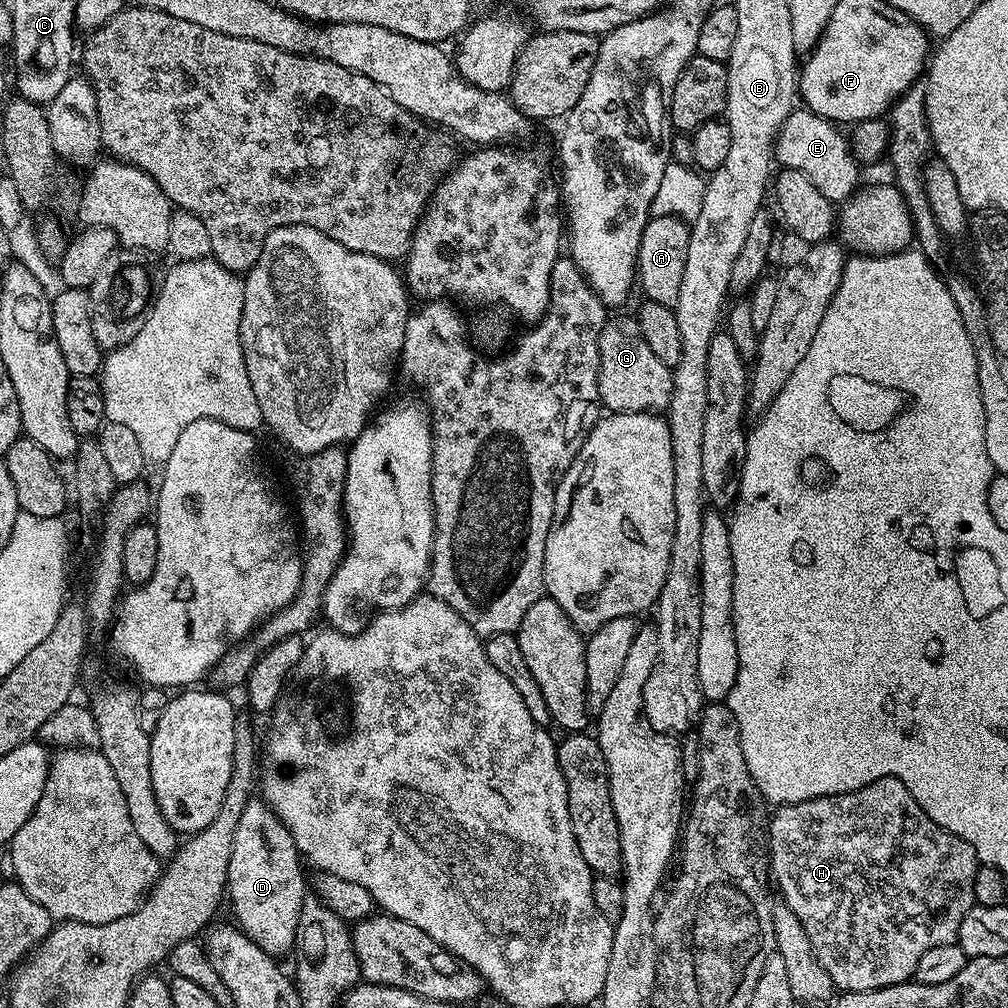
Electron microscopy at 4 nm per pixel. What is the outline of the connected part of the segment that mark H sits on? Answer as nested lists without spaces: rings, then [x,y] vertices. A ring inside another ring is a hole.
[[[887,776],[878,778],[866,786],[862,786],[853,792],[846,794],[834,794],[833,796],[815,796],[812,800],[803,800],[797,804],[779,805],[771,813],[766,829],[766,860],[772,863],[772,876],[780,887],[783,903],[794,914],[798,914],[798,922],[802,922],[806,934],[810,934],[810,942],[814,946],[814,954],[826,970],[826,974],[832,980],[833,989],[841,993],[846,992],[873,992],[886,986],[909,983],[916,975],[918,961],[926,950],[934,950],[934,946],[946,946],[957,943],[956,935],[962,926],[962,918],[974,907],[973,888],[974,874],[978,867],[976,852],[962,838],[942,830],[928,817],[914,802],[910,790],[898,778]]]

